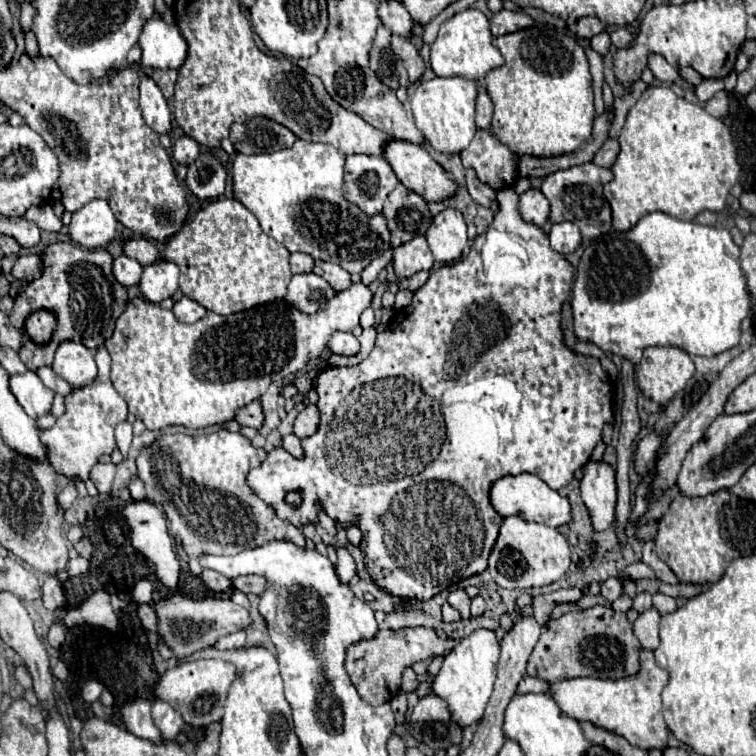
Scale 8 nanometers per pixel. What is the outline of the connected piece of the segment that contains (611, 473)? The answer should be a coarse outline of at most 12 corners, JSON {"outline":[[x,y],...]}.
{"outline":[[589,462],[581,498],[595,532],[615,522],[615,470]]}

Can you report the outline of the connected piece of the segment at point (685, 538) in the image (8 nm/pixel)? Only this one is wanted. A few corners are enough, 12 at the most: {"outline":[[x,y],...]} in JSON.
{"outline":[[727,490],[679,494],[657,554],[681,582],[715,584],[737,552],[723,540]]}

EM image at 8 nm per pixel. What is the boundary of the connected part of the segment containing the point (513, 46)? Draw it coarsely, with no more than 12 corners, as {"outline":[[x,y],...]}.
{"outline":[[553,26],[493,38],[495,138],[561,156],[591,136],[589,62]]}

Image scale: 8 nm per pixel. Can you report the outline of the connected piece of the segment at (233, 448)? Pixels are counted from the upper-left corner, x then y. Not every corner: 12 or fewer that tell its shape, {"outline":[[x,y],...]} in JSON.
{"outline":[[225,428],[139,452],[147,500],[189,556],[289,540],[247,488],[267,452]]}

